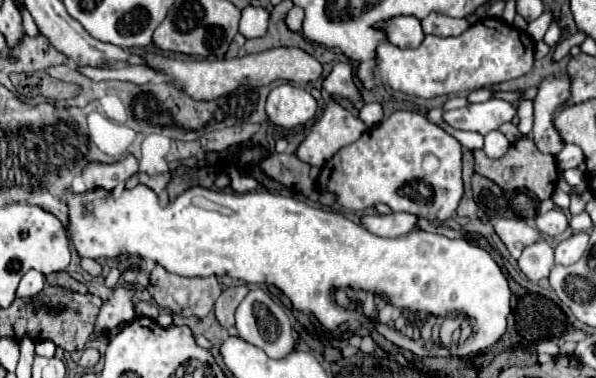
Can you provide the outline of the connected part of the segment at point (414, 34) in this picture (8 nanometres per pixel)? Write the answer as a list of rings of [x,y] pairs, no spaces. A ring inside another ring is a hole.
[[[394,16],[376,26],[386,34],[386,40],[398,48],[418,48],[424,40],[420,20],[414,16]]]

